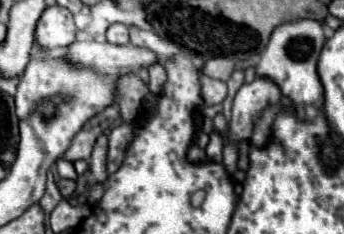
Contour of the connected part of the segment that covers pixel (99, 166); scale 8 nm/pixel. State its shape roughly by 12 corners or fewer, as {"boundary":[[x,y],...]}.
{"boundary":[[99,136],[89,168],[91,178],[105,182],[107,136]]}

